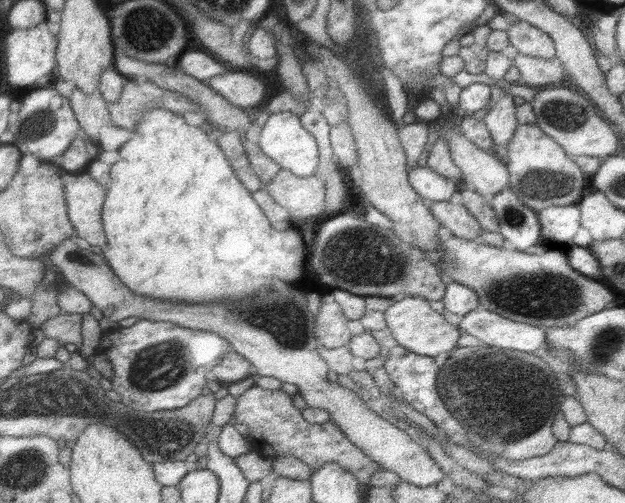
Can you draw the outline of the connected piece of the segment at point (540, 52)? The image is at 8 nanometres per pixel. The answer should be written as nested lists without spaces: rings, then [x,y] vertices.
[[[506,16],[506,18],[512,20],[510,28],[506,30],[508,42],[510,42],[510,46],[514,46],[518,50],[518,54],[546,58],[546,60],[556,56],[556,46],[546,32],[538,30],[536,26],[532,26],[528,22],[516,20],[514,16]]]

